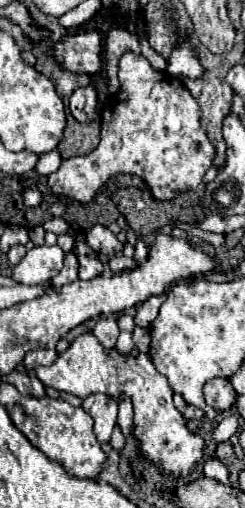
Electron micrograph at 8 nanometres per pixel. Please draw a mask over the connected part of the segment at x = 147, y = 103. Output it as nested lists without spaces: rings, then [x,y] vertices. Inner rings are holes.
[[[126,51],[118,61],[118,79],[120,79],[120,91],[116,93],[116,101],[110,101],[108,109],[102,113],[102,135],[98,147],[82,157],[70,157],[64,159],[60,169],[48,175],[48,185],[54,193],[72,197],[80,203],[88,203],[96,191],[116,173],[132,173],[142,177],[156,199],[174,199],[176,193],[196,189],[204,173],[212,167],[212,159],[216,153],[216,147],[206,137],[206,131],[200,125],[200,109],[196,99],[190,95],[190,91],[184,87],[184,83],[176,77],[170,77],[164,71],[156,71],[150,67],[148,59],[140,53]]]

